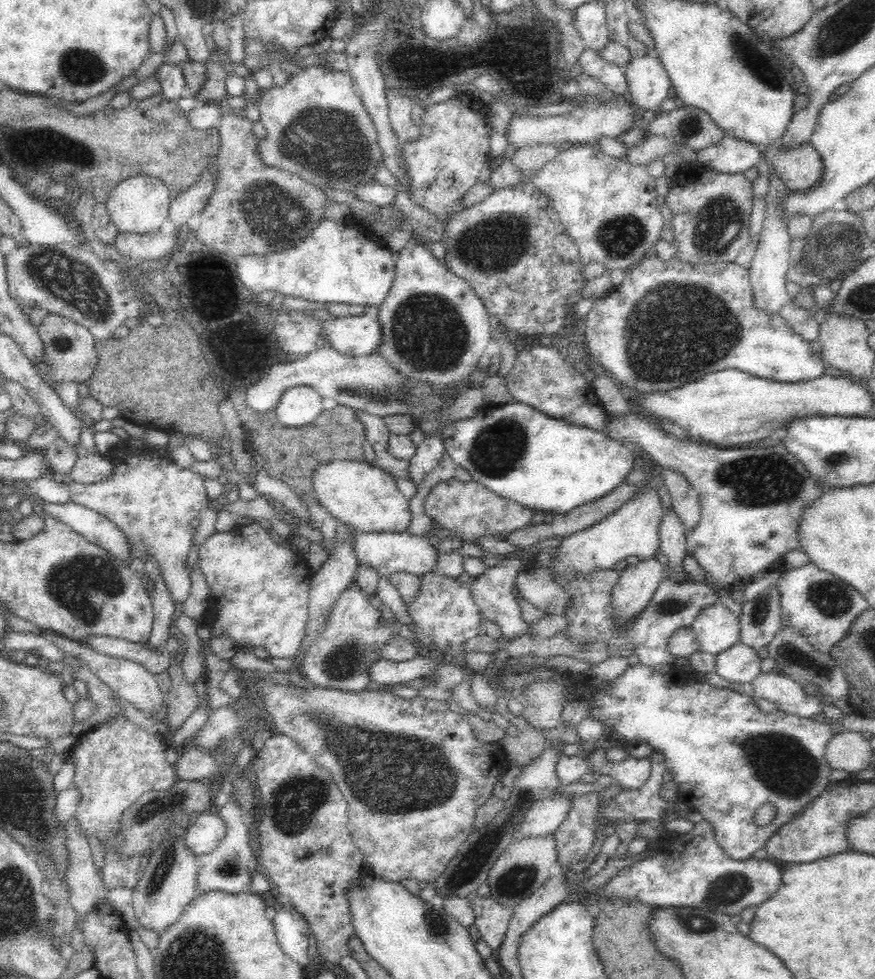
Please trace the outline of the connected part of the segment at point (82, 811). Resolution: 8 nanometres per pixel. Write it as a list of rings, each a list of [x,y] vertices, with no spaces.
[[[131,721],[108,722],[78,737],[68,759],[74,763],[74,784],[82,792],[75,819],[80,834],[96,836],[104,848],[104,865],[98,870],[108,890],[137,885],[140,855],[122,860],[113,854],[117,840],[111,840],[111,830],[135,800],[146,791],[168,790],[178,780],[175,764],[166,750],[161,735],[148,734]]]

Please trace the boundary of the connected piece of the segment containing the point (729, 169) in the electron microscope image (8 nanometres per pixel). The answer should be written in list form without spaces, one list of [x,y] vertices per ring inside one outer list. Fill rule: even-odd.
[[[725,134],[720,142],[699,150],[696,162],[704,169],[736,174],[755,167],[761,152],[757,145]]]

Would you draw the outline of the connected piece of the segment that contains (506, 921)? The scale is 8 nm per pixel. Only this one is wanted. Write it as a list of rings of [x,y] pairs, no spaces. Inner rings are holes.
[[[472,893],[467,897],[476,915],[475,926],[486,944],[494,950],[501,948],[514,914],[514,908],[500,903],[492,896]]]

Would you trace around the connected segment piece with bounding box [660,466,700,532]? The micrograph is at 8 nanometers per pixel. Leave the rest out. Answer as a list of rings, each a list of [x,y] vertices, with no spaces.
[[[661,466],[660,476],[671,494],[671,506],[681,520],[686,532],[697,522],[700,516],[699,496],[688,477],[672,467]]]

